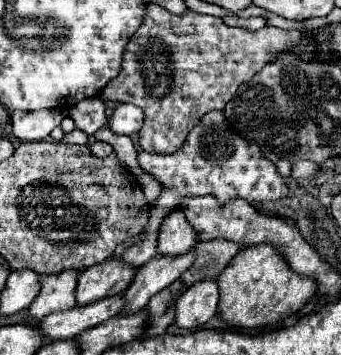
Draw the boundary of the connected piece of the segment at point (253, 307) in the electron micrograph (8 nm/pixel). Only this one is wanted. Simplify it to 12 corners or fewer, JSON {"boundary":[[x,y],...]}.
{"boundary":[[271,244],[237,252],[217,278],[219,316],[277,324],[315,296]]}

